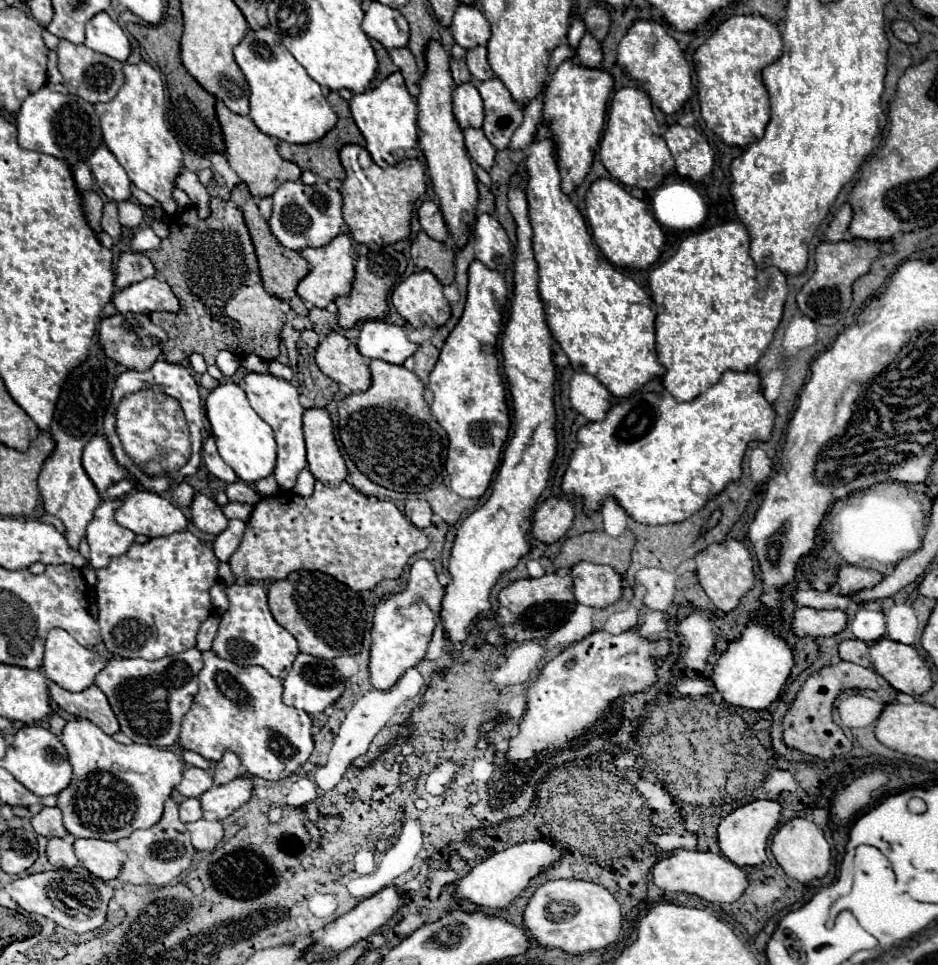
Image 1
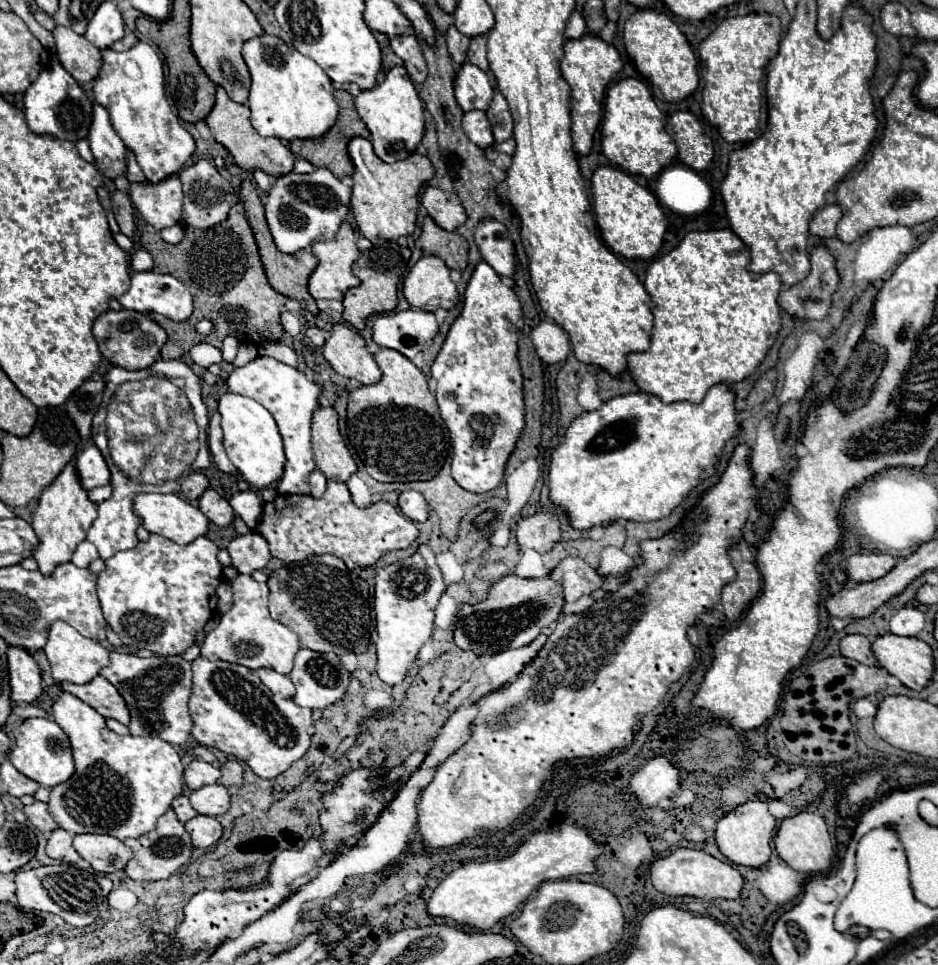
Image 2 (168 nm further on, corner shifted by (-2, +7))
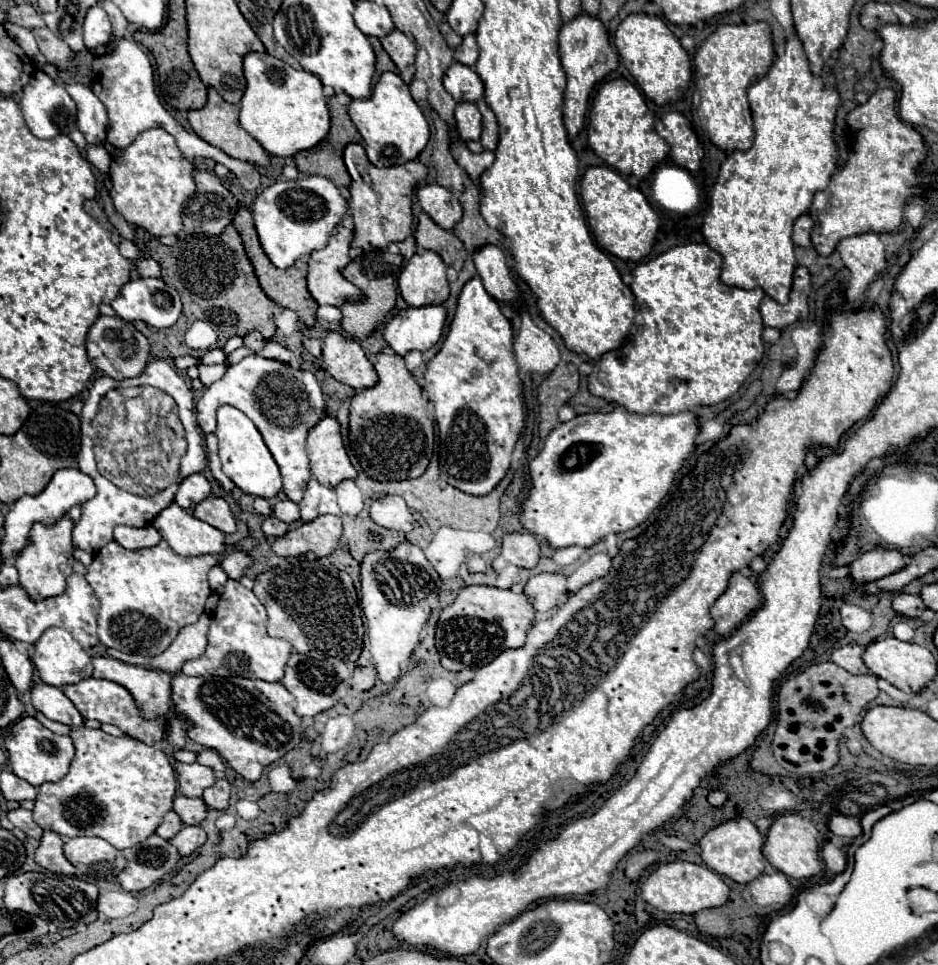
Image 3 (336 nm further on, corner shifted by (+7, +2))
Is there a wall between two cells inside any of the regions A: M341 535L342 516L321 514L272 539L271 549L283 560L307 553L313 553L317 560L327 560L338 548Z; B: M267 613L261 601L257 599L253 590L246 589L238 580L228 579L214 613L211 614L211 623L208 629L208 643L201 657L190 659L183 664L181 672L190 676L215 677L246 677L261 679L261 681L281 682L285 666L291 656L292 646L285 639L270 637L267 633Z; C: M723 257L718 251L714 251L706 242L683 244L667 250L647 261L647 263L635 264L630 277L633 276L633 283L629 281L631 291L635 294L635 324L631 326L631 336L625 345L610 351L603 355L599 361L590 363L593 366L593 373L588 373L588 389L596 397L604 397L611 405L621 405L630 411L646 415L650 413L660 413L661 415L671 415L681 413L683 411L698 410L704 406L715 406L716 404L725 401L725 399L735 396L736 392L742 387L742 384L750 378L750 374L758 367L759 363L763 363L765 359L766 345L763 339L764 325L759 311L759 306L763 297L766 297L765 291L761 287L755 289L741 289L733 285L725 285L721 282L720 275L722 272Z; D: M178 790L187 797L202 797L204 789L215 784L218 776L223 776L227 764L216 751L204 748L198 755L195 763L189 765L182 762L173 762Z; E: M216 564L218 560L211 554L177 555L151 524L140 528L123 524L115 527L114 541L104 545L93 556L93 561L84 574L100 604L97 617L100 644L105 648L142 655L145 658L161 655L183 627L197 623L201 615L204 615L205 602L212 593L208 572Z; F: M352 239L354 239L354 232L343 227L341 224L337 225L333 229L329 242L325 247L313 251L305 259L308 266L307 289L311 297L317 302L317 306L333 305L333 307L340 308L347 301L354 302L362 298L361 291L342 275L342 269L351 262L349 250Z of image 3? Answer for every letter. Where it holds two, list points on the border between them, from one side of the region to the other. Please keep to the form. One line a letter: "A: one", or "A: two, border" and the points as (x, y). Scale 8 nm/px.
A: one
B: one
C: one
D: two, border (196, 762), (208, 766), (217, 776)
E: two, border (114, 540), (131, 550), (153, 546), (162, 540)
F: one

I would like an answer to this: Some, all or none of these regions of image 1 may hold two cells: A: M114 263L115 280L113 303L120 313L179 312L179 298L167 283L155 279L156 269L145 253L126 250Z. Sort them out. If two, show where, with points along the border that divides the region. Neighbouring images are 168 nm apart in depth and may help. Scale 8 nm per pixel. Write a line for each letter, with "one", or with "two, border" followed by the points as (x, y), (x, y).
A: two, border (154, 278), (149, 277), (132, 282), (116, 291)

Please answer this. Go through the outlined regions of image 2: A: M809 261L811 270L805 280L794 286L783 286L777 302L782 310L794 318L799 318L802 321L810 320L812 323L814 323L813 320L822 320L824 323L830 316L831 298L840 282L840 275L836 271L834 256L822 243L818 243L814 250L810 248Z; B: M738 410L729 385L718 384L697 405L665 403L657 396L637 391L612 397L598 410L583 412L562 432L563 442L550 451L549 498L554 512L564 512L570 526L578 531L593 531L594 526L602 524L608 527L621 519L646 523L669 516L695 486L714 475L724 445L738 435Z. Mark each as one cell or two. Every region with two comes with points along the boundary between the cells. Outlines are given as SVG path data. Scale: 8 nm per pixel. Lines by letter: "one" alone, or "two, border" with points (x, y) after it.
A: one
B: one

